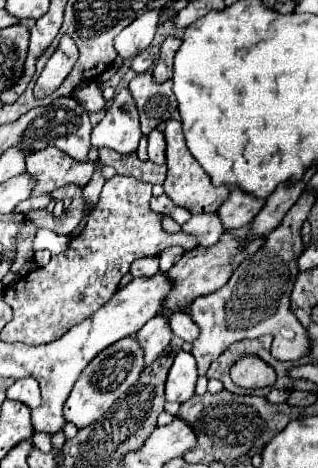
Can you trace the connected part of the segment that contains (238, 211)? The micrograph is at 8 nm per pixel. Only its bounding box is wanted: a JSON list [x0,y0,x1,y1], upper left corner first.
[219,187,265,231]

